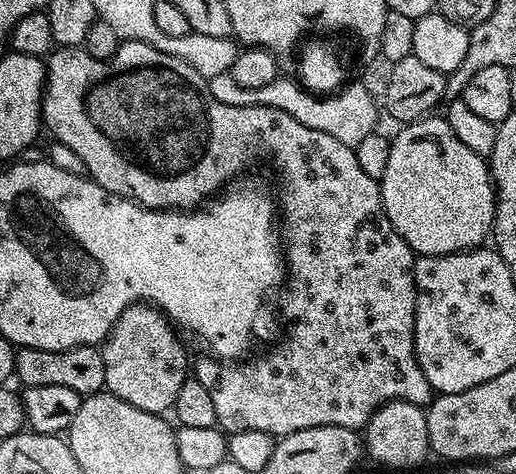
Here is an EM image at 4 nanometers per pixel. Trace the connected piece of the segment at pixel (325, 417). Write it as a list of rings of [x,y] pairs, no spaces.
[[[122,41],[111,57],[97,57],[84,47],[63,45],[55,48],[46,61],[46,92],[42,96],[42,120],[47,130],[54,132],[53,138],[66,144],[80,155],[85,164],[90,180],[100,183],[108,191],[121,197],[129,197],[145,209],[180,209],[195,208],[207,199],[213,198],[223,187],[229,186],[235,179],[247,172],[249,165],[257,161],[271,161],[278,177],[282,180],[282,197],[280,193],[280,225],[284,230],[284,256],[288,270],[285,282],[286,302],[282,309],[290,320],[286,329],[286,338],[275,349],[262,353],[259,357],[233,361],[219,360],[213,355],[205,355],[198,362],[193,362],[193,380],[204,383],[208,396],[212,399],[216,410],[217,428],[227,434],[251,429],[264,431],[274,438],[287,437],[292,431],[304,431],[308,427],[348,427],[361,430],[372,419],[372,415],[384,403],[389,401],[407,401],[413,405],[429,406],[436,394],[428,383],[424,371],[420,371],[420,363],[414,354],[414,320],[416,319],[416,299],[418,288],[414,282],[414,263],[416,254],[404,238],[392,227],[382,202],[382,187],[372,179],[356,159],[353,148],[340,139],[332,139],[332,135],[324,135],[324,131],[316,131],[316,127],[304,127],[300,119],[292,119],[288,111],[280,111],[276,107],[249,105],[248,107],[232,107],[228,103],[220,103],[216,95],[212,95],[207,78],[180,59],[152,47],[143,41]]]

